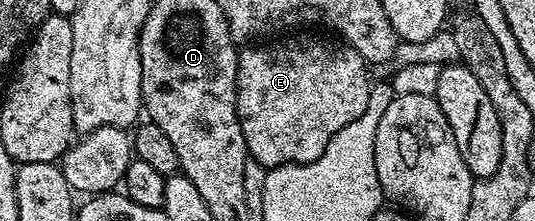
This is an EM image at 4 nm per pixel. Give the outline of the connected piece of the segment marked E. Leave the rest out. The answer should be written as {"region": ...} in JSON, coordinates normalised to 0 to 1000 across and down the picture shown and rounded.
{"region":[[[542,199],[535,222],[475,213],[482,208],[454,213],[445,244],[445,548],[452,575],[465,719],[486,733],[501,769],[521,760],[525,742],[574,742],[598,715],[598,697],[606,697],[613,643],[621,643],[624,611],[636,588],[643,588],[643,570],[650,570],[650,552],[665,552],[665,534],[673,534],[673,516],[680,516],[680,498],[688,498],[688,443],[695,412],[692,344],[684,330],[688,294],[682,262],[662,217],[652,208],[630,217],[624,199]]]}

